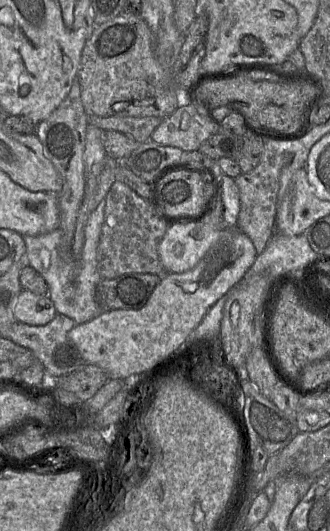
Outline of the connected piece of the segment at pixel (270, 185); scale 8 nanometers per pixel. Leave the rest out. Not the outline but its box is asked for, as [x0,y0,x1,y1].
[234,149,292,254]

